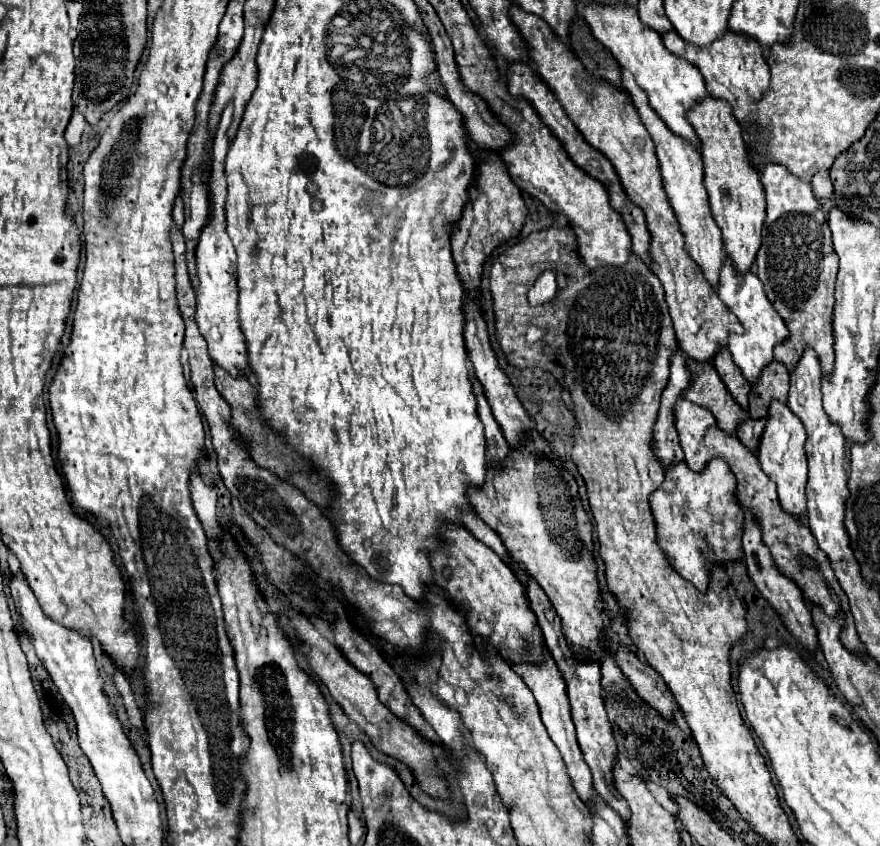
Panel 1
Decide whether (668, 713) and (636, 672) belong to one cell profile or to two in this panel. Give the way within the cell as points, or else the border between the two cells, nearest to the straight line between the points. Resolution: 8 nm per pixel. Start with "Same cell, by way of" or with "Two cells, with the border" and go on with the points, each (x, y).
Same cell, by way of (647, 694)

